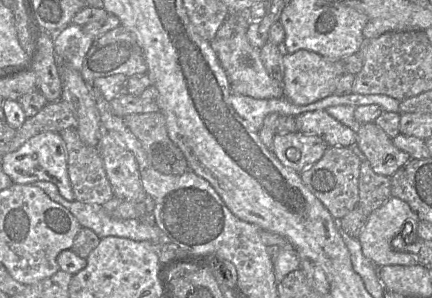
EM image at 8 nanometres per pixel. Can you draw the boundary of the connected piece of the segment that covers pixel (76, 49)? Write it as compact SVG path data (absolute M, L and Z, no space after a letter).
M73 23L58 32L54 38L58 68L61 62L68 62L75 69L81 70L84 58L95 39L84 33L82 26Z

